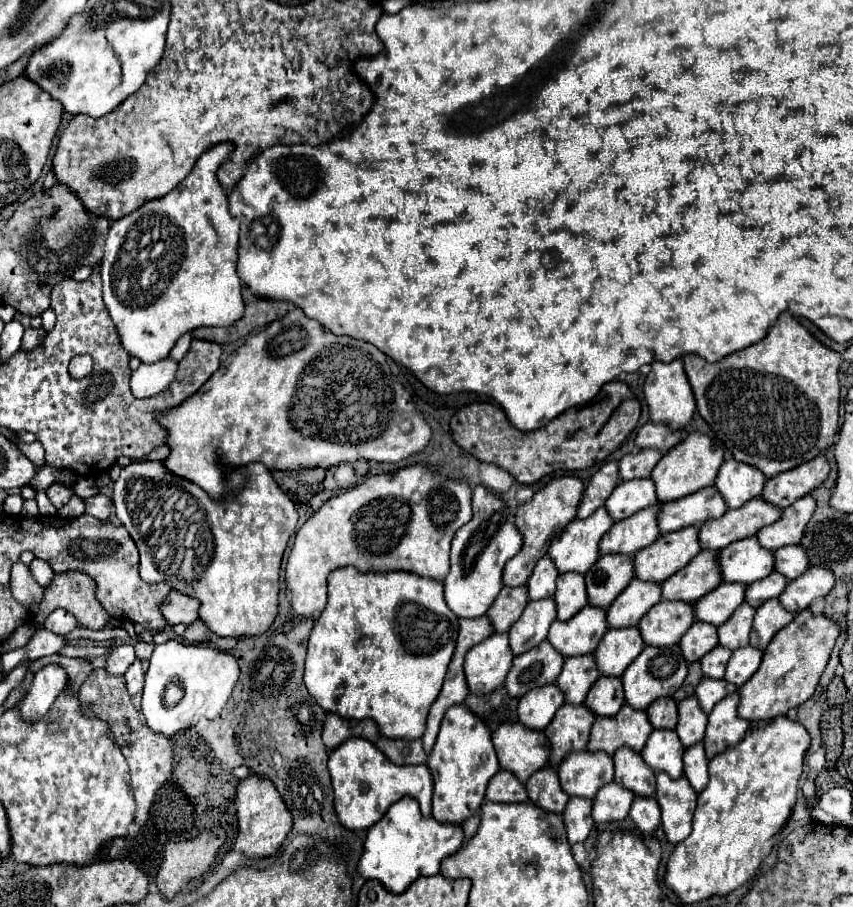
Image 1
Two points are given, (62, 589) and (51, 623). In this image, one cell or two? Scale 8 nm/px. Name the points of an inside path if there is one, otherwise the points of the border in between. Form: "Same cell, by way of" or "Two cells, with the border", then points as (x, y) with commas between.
Two cells, with the border (43, 618), (45, 616), (50, 615), (54, 610), (62, 608), (66, 611), (69, 611), (77, 619), (79, 626)

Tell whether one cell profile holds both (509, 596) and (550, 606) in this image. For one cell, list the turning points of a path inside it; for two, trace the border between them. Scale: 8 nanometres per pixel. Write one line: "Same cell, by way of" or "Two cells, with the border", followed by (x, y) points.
Two cells, with the border (508, 632), (510, 630), (510, 627), (522, 616), (524, 609), (526, 609), (526, 607), (528, 606), (529, 600)

